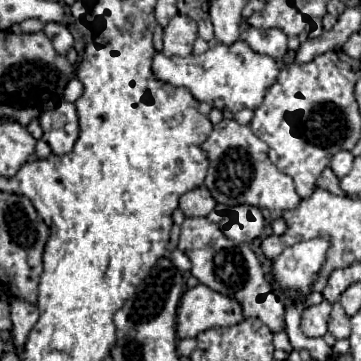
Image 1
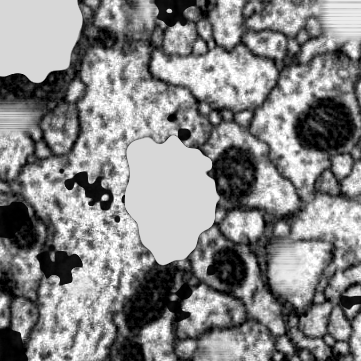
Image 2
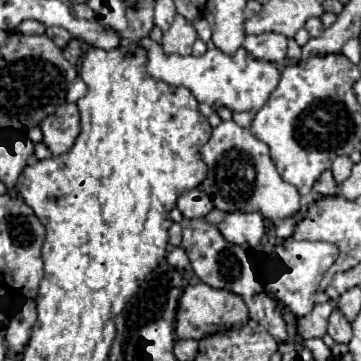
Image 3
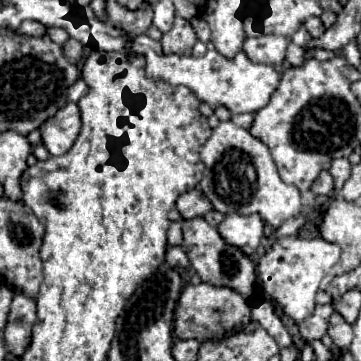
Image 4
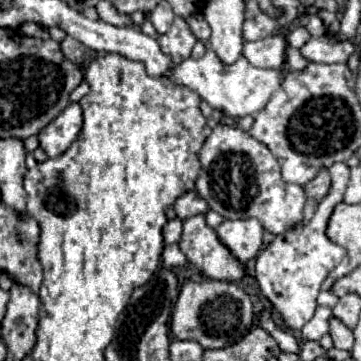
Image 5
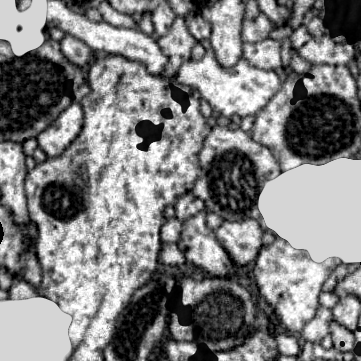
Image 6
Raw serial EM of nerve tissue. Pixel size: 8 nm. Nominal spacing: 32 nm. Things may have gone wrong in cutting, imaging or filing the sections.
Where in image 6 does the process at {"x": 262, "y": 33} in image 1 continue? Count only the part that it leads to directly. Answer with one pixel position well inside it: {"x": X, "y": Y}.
{"x": 267, "y": 54}

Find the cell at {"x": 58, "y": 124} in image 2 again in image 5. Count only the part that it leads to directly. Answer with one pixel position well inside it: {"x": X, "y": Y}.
{"x": 61, "y": 134}

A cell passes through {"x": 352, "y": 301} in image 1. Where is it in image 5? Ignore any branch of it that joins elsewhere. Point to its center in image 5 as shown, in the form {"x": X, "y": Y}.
{"x": 348, "y": 309}

